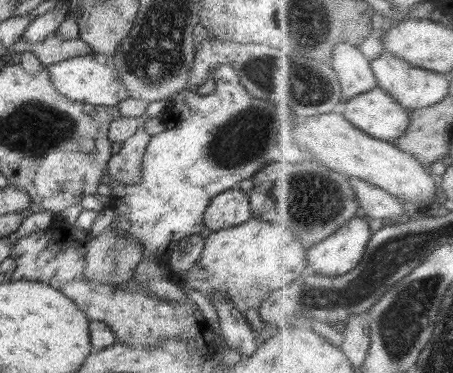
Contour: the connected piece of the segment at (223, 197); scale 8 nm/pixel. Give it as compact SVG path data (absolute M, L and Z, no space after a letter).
M246 186L214 196L204 212L203 222L213 231L239 226L253 218Z

